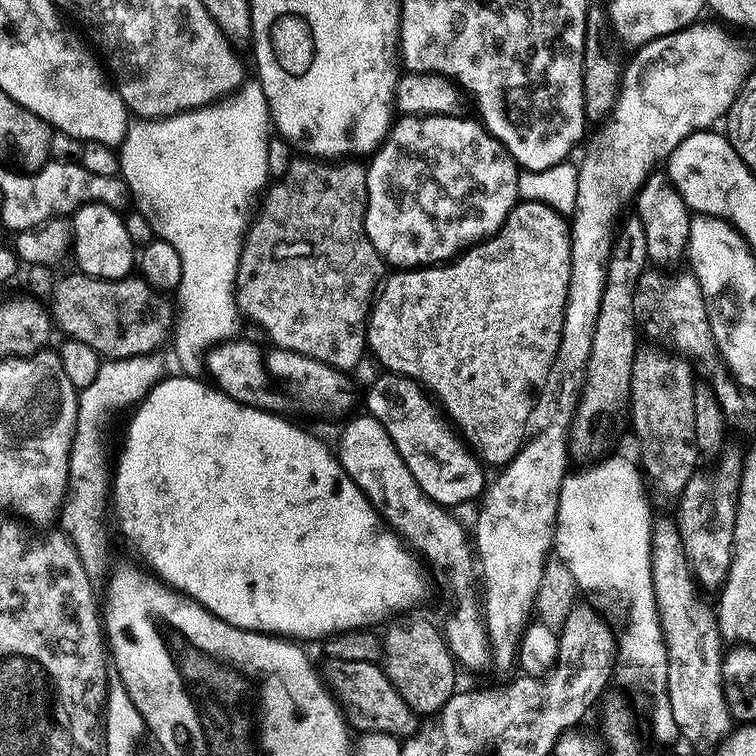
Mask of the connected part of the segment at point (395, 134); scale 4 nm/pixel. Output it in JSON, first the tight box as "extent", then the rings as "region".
{"extent":[364,115,521,269],"region":[[[401,115],[388,131],[387,138],[383,144],[372,153],[367,161],[368,177],[366,178],[366,210],[364,211],[364,225],[366,234],[370,242],[374,242],[374,250],[384,259],[385,265],[393,269],[401,268],[429,268],[432,264],[447,264],[449,260],[456,259],[461,252],[471,248],[474,244],[479,244],[481,240],[487,240],[506,222],[510,210],[521,199],[518,190],[518,178],[521,169],[518,167],[516,160],[504,148],[504,143],[498,138],[494,138],[484,129],[479,119],[463,120],[463,115],[455,116],[406,116]]]}

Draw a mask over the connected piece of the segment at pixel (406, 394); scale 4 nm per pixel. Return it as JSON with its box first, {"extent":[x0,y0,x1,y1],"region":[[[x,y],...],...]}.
{"extent":[364,372,485,506],"region":[[[384,372],[369,386],[364,404],[368,407],[365,408],[367,415],[378,418],[378,422],[386,426],[386,434],[390,434],[394,446],[398,446],[398,454],[402,454],[402,462],[410,466],[410,474],[414,474],[420,489],[434,503],[453,506],[464,504],[467,500],[479,501],[484,495],[485,465],[457,435],[431,395],[415,380]]]}

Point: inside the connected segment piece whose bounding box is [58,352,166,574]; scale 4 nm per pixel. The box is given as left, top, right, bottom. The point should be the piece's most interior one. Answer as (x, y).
(122, 383)

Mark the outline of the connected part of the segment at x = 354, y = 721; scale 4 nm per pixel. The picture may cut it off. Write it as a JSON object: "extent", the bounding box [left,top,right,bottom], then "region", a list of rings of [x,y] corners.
{"extent":[322,658,417,738],"region":[[[331,658],[323,662],[325,663],[324,668],[322,664],[323,675],[334,685],[338,699],[346,713],[346,719],[357,733],[381,732],[397,738],[407,738],[416,731],[417,713],[412,711],[412,708],[402,698],[402,694],[398,694],[398,690],[390,682],[390,678],[384,673],[379,663],[346,662]]]}

